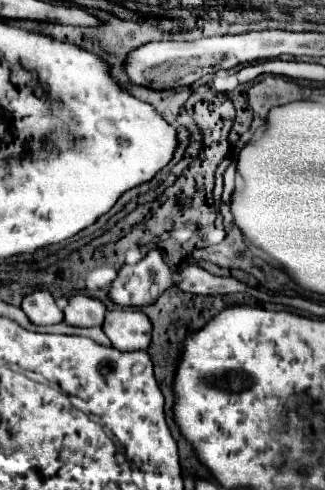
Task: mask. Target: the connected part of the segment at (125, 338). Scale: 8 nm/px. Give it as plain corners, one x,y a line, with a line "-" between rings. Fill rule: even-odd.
114,309
106,313
102,329
112,341
112,347
136,351
148,349
152,323
148,323
148,317
138,309

